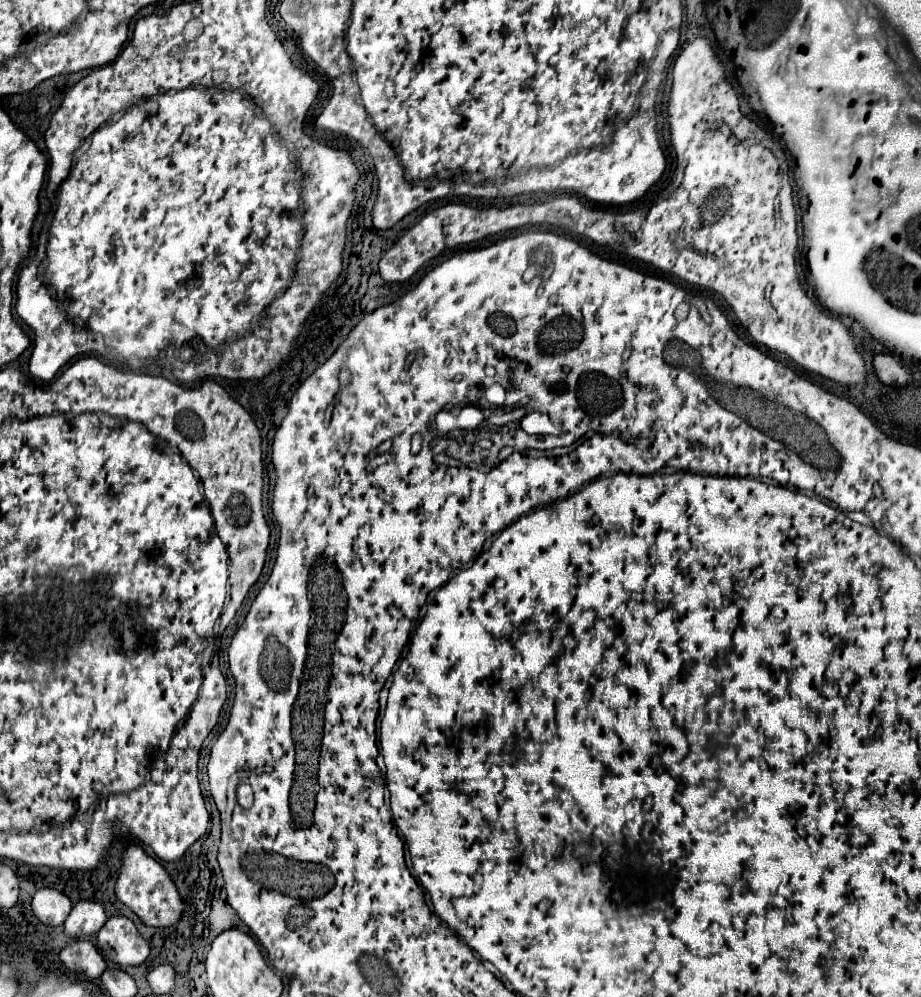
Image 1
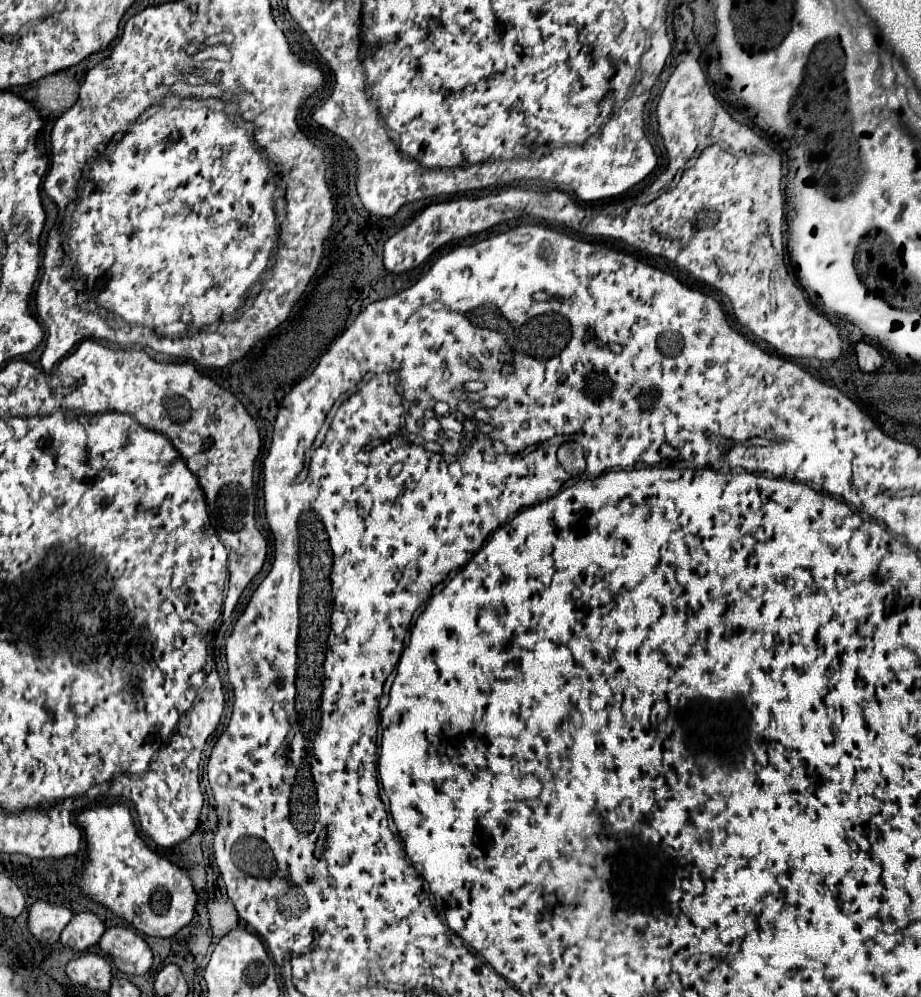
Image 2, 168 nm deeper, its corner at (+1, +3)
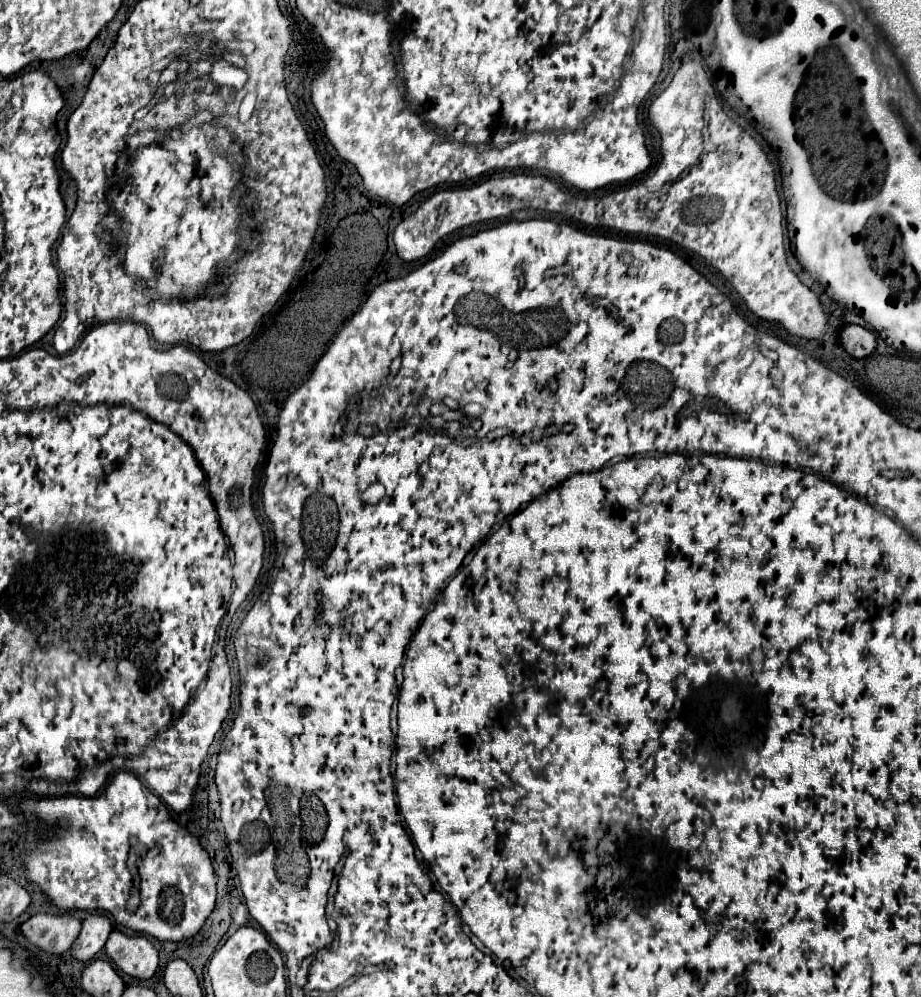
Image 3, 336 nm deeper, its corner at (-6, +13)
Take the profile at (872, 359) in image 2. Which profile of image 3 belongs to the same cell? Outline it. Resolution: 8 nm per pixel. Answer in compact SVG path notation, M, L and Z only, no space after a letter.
M860 325L844 327L840 333L840 343L852 357L868 357L876 347L874 335Z

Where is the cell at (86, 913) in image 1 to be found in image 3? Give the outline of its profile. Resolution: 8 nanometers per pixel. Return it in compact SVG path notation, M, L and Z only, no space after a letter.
M90 915L82 923L82 931L80 931L78 939L70 947L72 957L80 963L92 961L104 949L104 943L106 943L110 931L112 931L112 925L106 915Z

